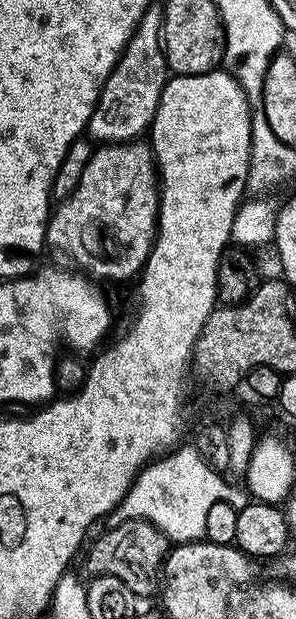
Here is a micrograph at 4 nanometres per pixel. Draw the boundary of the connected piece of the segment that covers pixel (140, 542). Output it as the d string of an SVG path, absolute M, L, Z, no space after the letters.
M130 519L120 526L111 527L106 533L93 544L89 545L88 550L88 570L89 575L95 576L98 574L109 574L118 580L122 580L122 584L126 584L126 588L130 588L133 596L140 594L157 593L158 590L158 575L161 573L165 558L169 554L170 542L165 537L163 531L159 530L154 524L147 522L144 519Z

